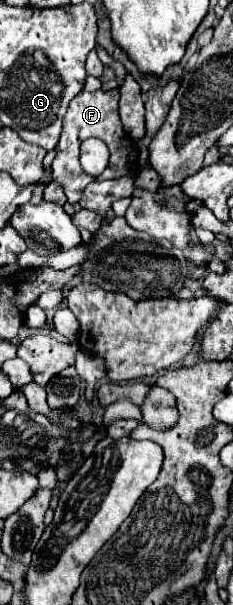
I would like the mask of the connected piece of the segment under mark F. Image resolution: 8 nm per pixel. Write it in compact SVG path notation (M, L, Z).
M113 89L113 91L93 91L93 93L79 93L67 113L65 113L65 119L63 119L63 131L61 131L61 139L59 139L59 145L57 145L57 155L53 159L53 179L55 183L59 183L65 191L65 197L71 205L75 205L79 199L81 199L81 193L83 189L95 179L91 175L87 175L83 169L81 169L81 163L79 163L79 145L83 139L87 137L99 137L101 141L105 141L105 145L109 147L111 151L111 159L109 159L109 165L107 169L99 175L99 179L115 179L115 177L123 177L127 173L133 171L133 165L129 161L129 153L133 149L133 141L131 137L125 133L123 125L121 125L121 119L119 119L119 91Z

